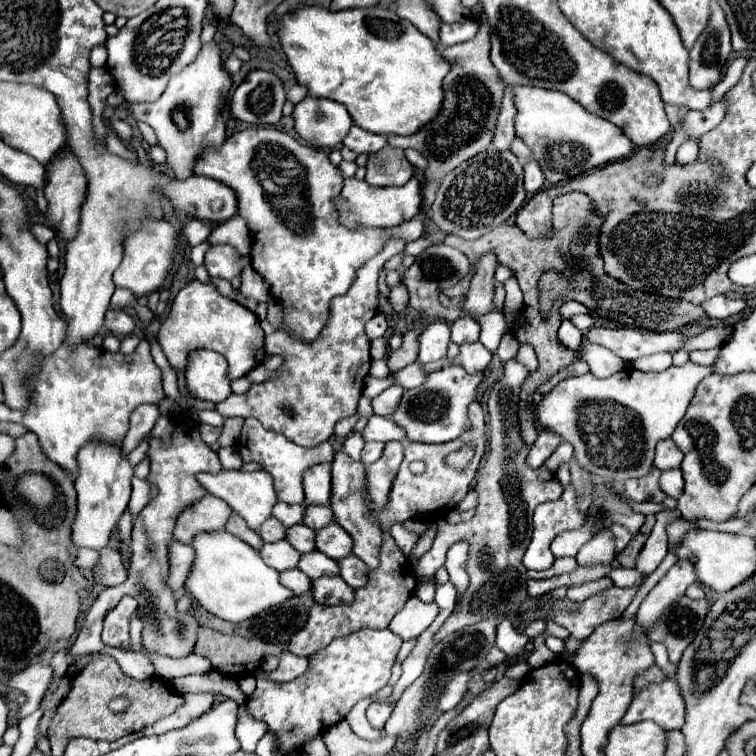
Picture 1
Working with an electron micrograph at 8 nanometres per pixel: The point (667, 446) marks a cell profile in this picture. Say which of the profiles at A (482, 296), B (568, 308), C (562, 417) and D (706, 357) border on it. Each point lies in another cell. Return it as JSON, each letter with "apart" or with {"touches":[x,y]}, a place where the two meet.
{"A":"apart","B":"apart","C":{"touches":[655,447]},"D":"apart"}

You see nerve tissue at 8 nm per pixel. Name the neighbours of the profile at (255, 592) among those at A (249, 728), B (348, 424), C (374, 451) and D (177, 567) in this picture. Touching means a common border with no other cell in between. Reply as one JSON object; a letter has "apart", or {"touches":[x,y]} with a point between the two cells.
{"A":"apart","B":"apart","C":"apart","D":{"touches":[191,565]}}

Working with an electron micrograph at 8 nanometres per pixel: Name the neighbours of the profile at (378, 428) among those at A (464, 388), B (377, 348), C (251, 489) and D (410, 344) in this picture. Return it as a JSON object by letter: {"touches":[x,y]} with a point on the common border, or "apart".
{"A":{"touches":[399,426]},"B":"apart","C":"apart","D":"apart"}

